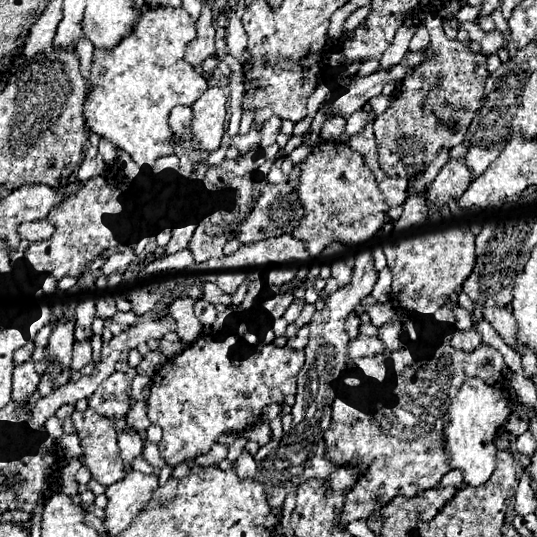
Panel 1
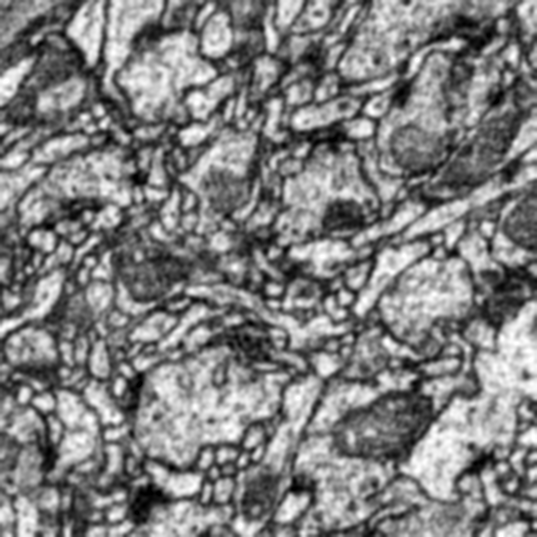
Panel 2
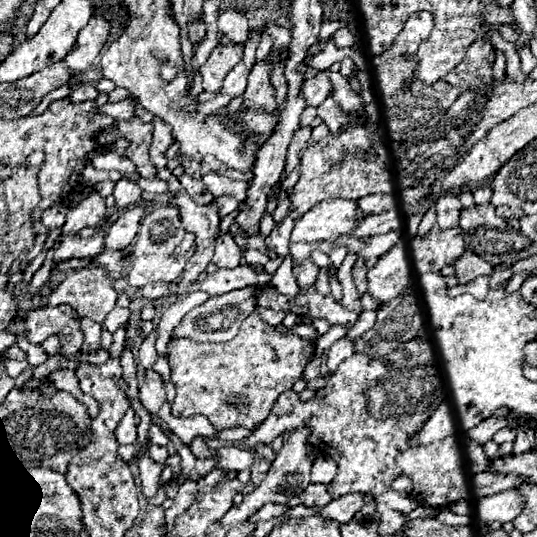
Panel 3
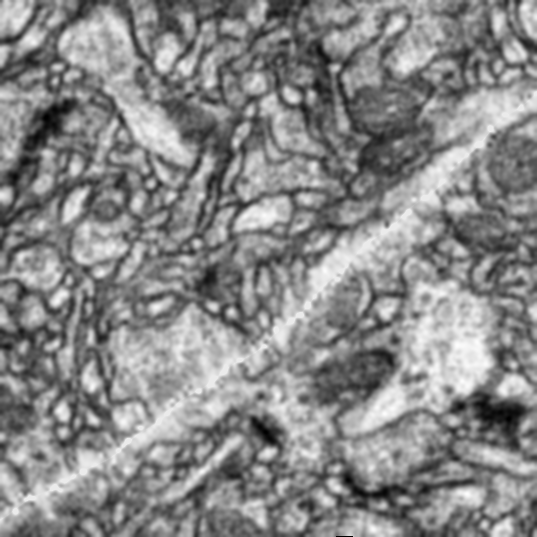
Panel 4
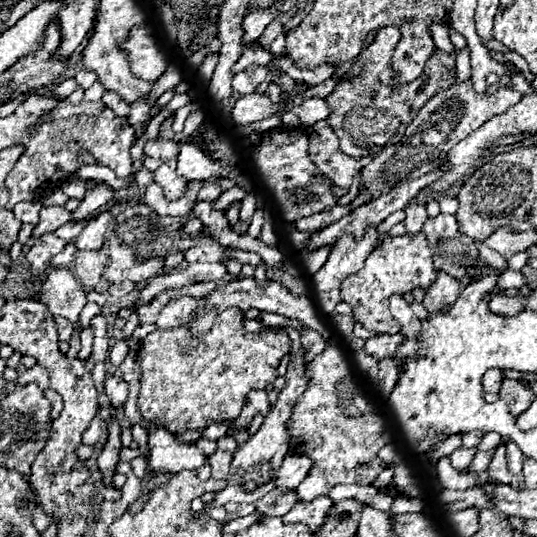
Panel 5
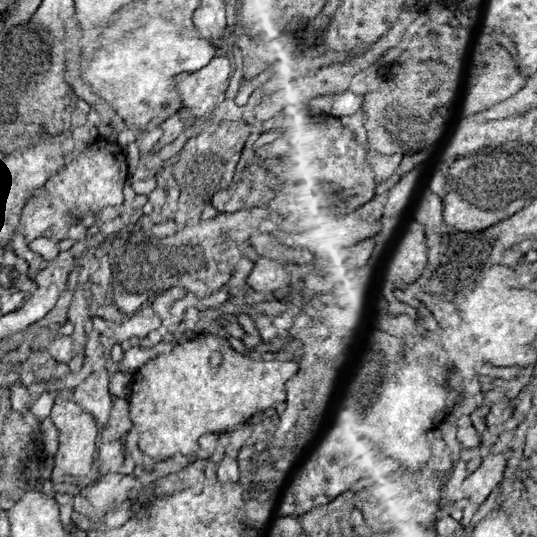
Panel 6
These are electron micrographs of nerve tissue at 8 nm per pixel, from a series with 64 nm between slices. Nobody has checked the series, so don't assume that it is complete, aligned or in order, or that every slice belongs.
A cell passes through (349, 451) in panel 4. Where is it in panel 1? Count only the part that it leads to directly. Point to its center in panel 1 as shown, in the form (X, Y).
(476, 514)

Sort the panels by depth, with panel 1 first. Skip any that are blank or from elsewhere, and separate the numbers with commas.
1, 6, 2, 5, 3, 4

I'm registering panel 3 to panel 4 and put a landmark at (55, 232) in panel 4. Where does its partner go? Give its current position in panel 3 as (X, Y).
(107, 252)

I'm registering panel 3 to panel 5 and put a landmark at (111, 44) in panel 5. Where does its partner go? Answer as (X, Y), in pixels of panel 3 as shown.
(132, 52)

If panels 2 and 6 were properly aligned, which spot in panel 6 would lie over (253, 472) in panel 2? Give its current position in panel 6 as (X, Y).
(258, 460)

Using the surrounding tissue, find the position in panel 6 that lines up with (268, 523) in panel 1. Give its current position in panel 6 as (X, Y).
(248, 522)

